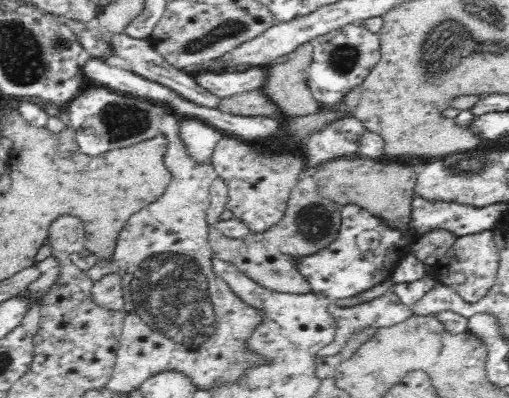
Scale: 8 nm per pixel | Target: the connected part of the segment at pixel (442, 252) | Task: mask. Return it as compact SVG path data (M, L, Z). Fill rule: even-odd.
M428 230L411 246L411 254L426 265L436 266L445 256L448 256L451 246L457 236L447 230Z

